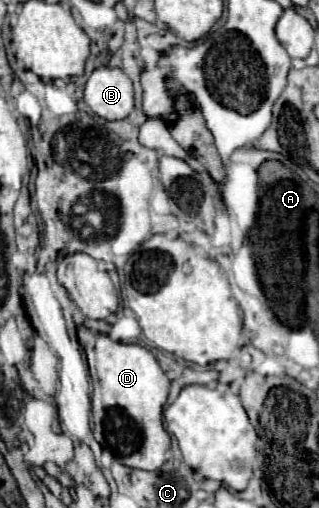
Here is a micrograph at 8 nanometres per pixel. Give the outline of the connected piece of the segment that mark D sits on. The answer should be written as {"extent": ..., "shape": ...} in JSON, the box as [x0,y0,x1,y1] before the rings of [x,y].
{"extent":[94,335,170,471],"shape":[[[98,335],[94,343],[94,359],[96,359],[96,373],[98,373],[98,391],[94,393],[94,439],[102,445],[102,449],[108,449],[116,461],[120,461],[126,467],[144,469],[144,471],[156,471],[166,461],[166,451],[170,449],[170,435],[166,433],[162,425],[162,409],[168,399],[170,391],[170,379],[158,365],[156,357],[140,345],[124,345],[112,341],[108,335]]]}

